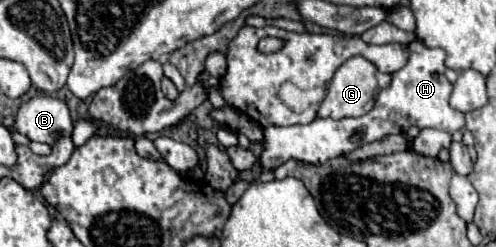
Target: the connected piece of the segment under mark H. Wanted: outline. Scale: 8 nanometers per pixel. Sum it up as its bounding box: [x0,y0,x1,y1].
[260,41,464,171]

